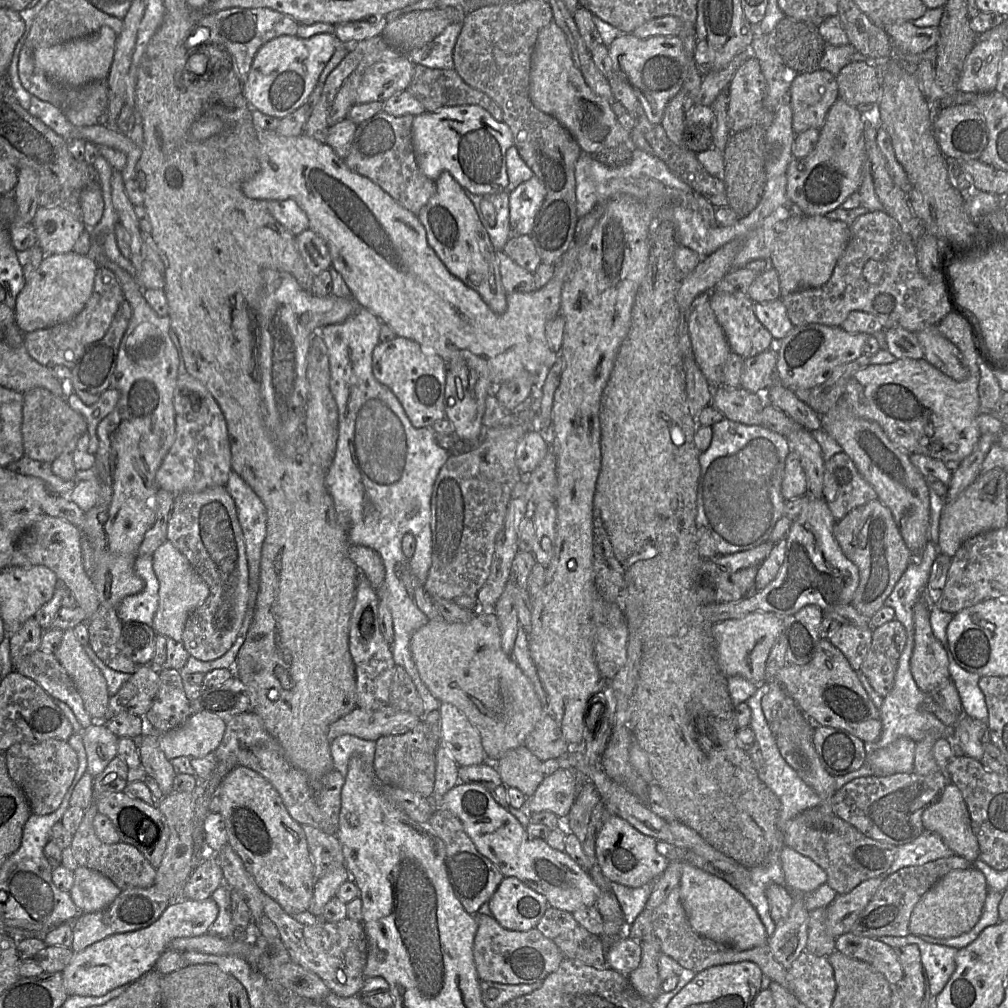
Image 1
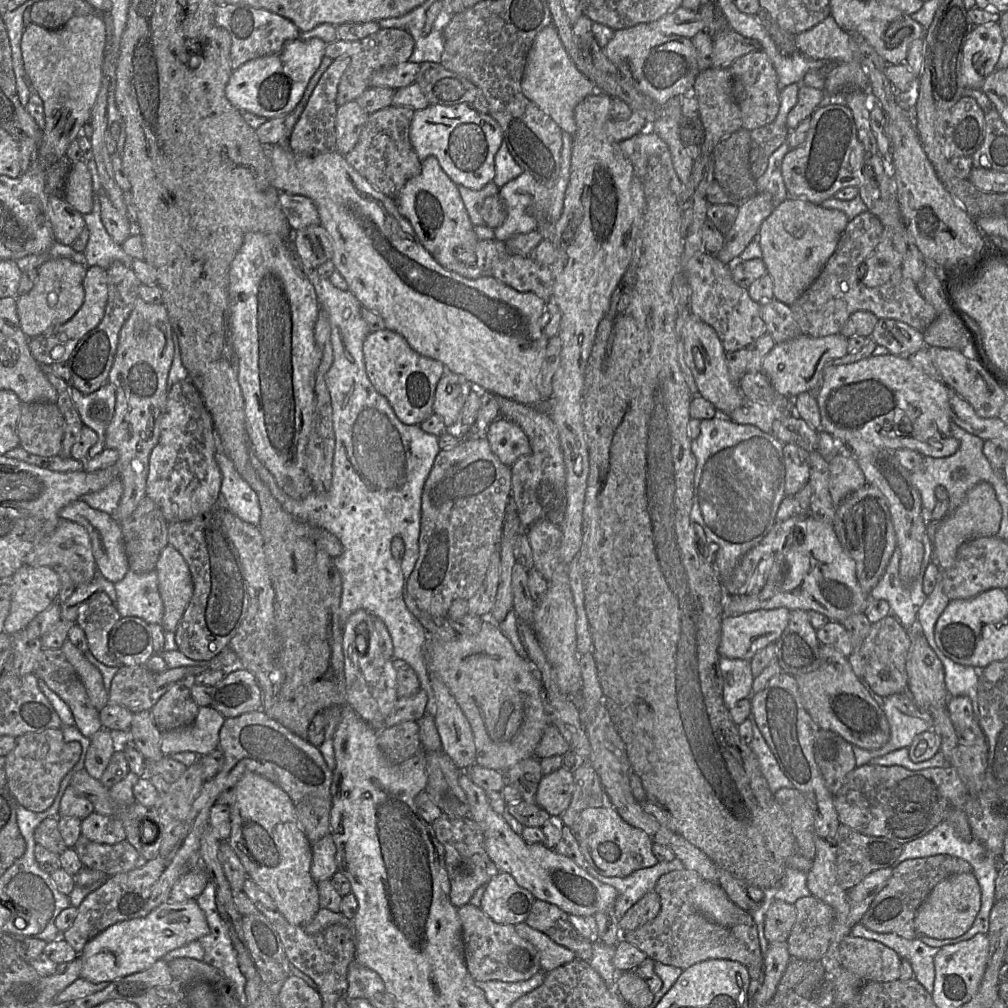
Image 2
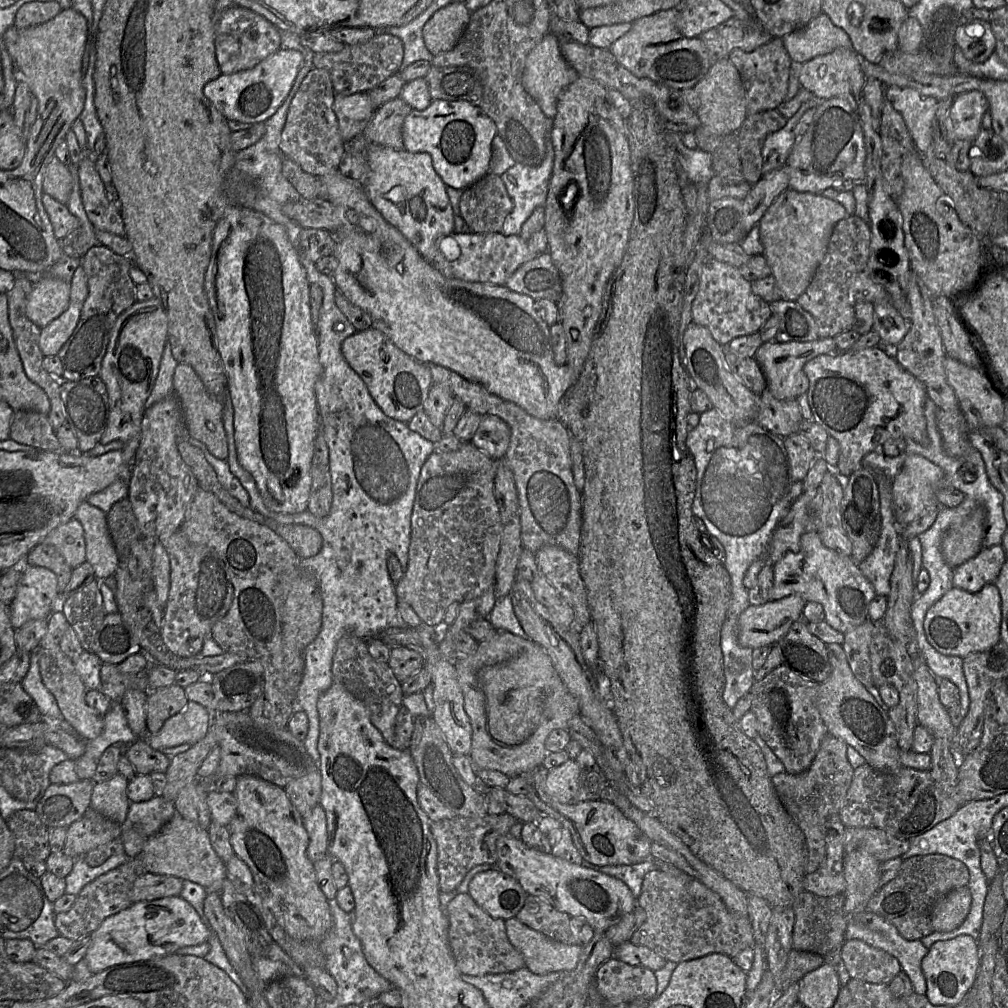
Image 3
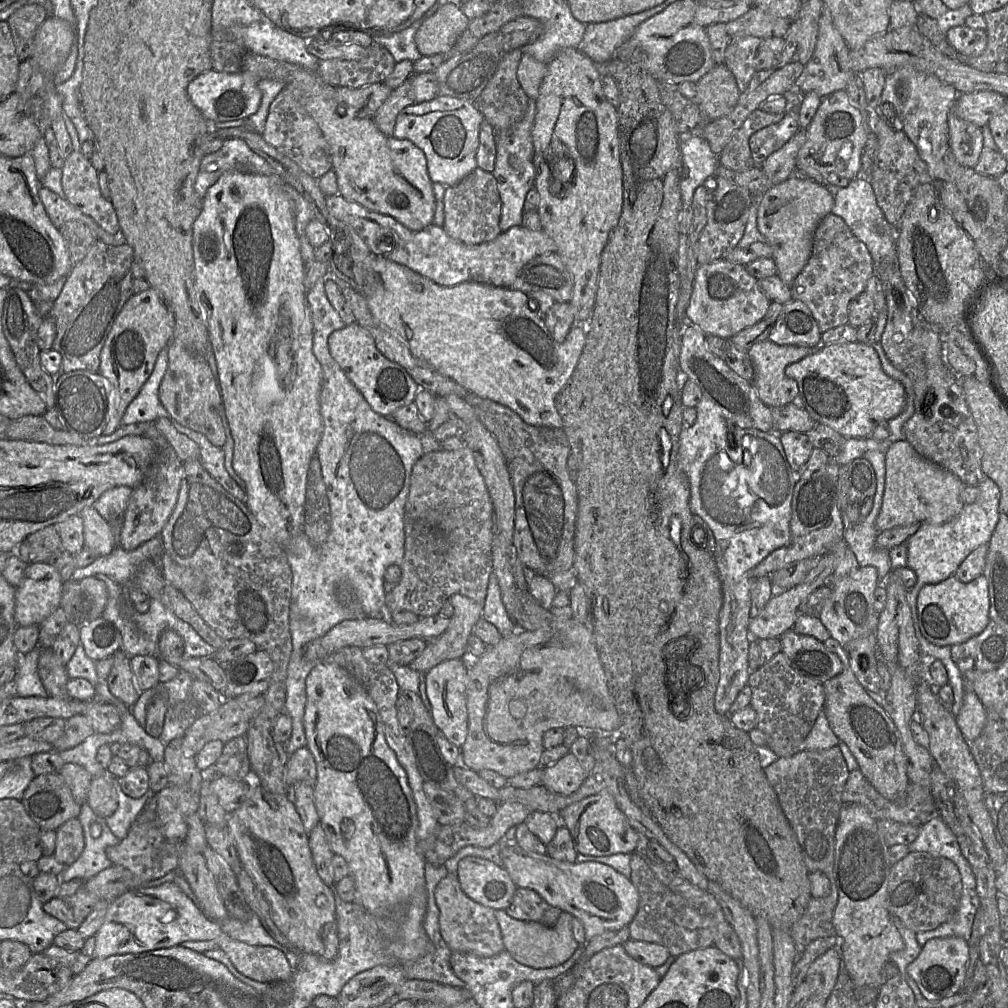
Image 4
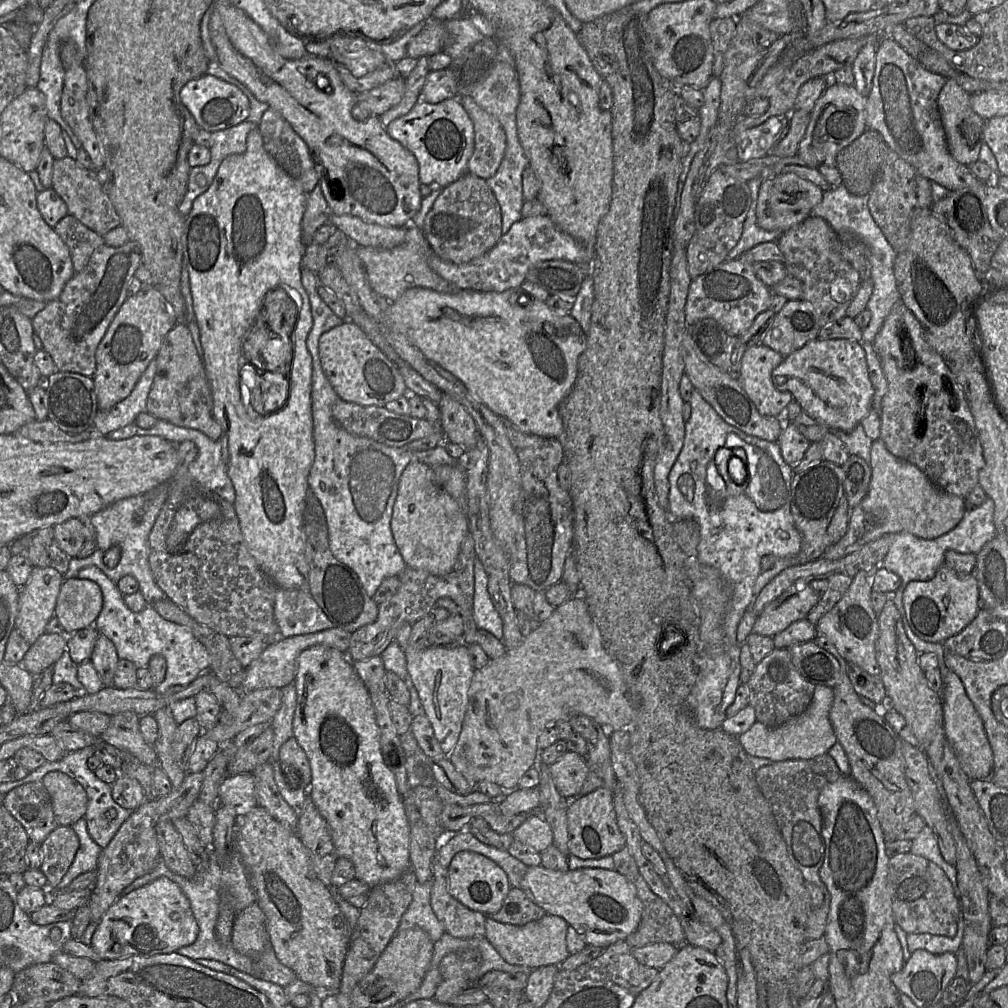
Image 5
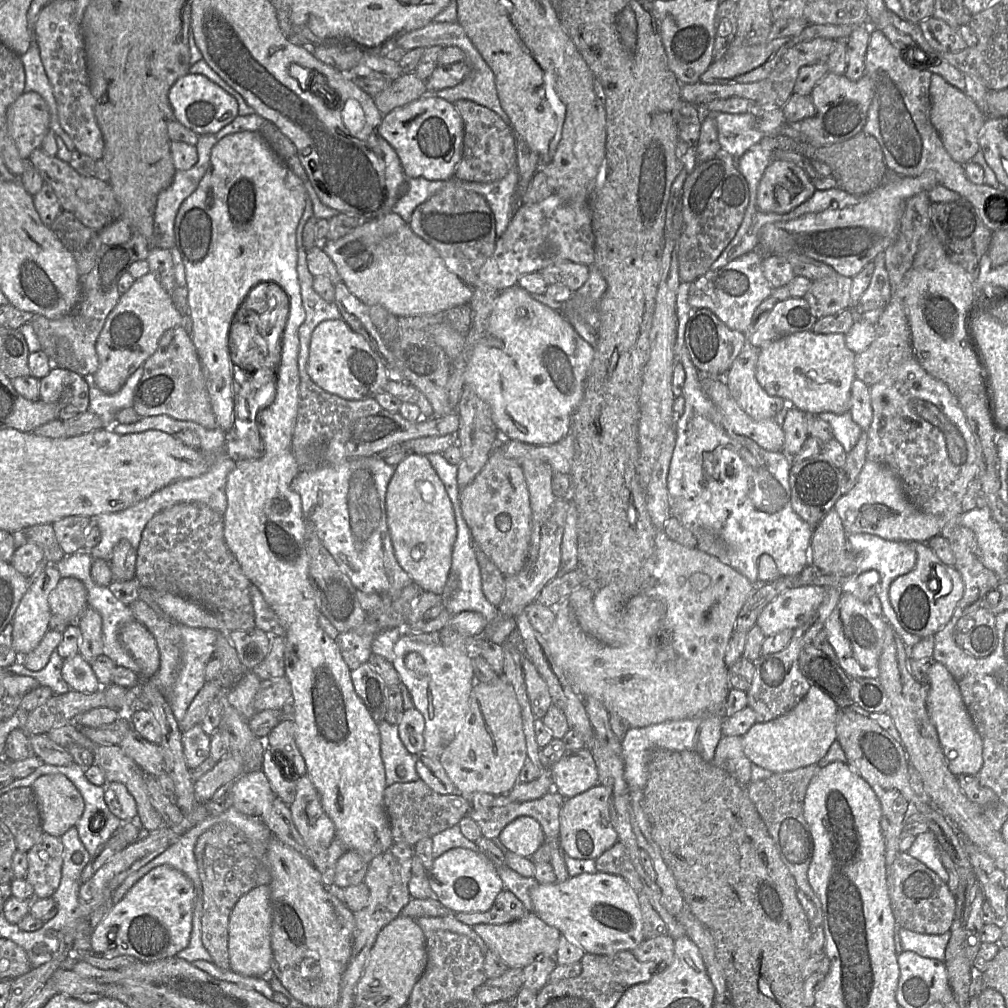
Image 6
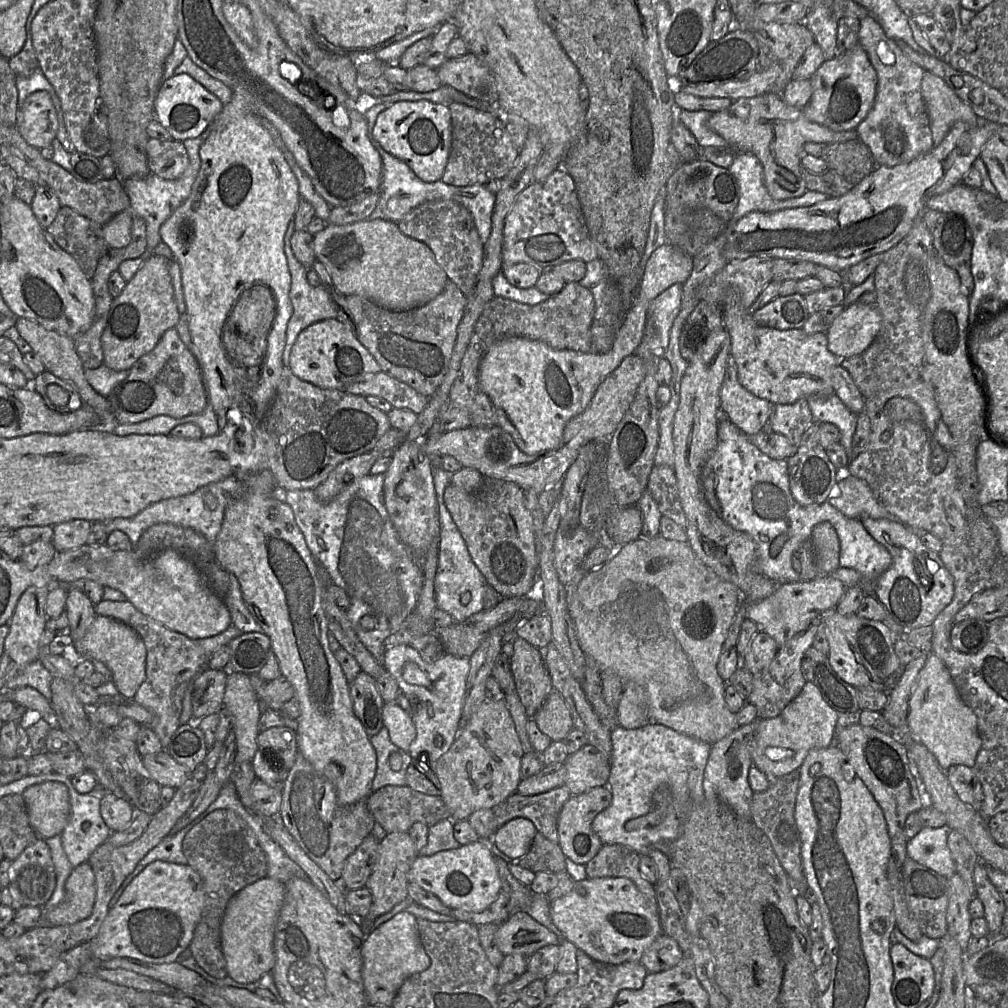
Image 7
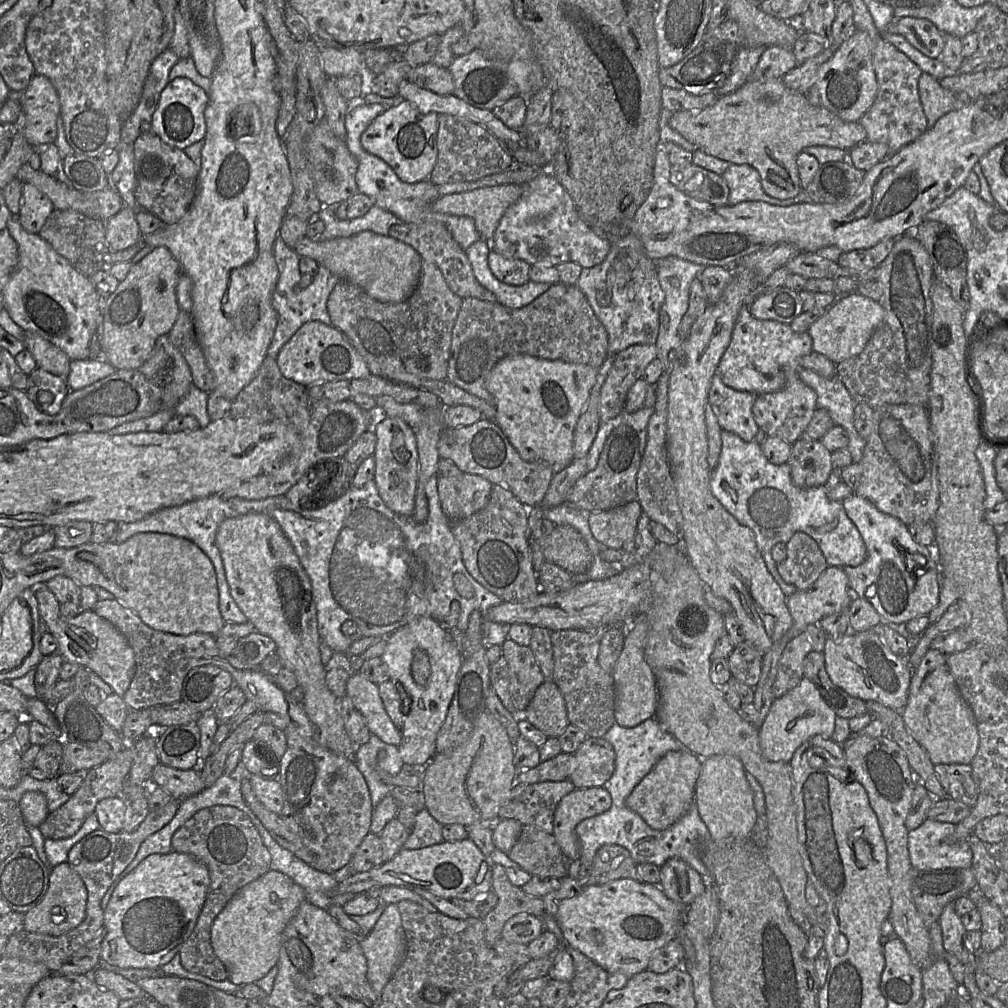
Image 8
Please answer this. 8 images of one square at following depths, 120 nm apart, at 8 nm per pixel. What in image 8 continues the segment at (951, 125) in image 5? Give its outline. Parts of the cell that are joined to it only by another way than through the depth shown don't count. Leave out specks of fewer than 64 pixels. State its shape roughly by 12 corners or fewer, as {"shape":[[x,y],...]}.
{"shape":[[922,73],[918,90],[929,128],[962,107],[938,79]]}

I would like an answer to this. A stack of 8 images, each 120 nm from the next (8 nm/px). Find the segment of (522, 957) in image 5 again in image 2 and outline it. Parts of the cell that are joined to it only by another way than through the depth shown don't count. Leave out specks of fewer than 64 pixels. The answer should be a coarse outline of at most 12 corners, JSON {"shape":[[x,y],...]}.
{"shape":[[526,922],[514,926],[520,937],[536,947],[543,971],[577,958]]}

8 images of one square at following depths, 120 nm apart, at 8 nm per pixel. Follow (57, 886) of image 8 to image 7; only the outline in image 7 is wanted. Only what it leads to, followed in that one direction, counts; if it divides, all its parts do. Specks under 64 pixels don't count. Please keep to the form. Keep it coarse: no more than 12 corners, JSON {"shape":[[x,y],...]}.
{"shape":[[89,863],[75,866],[65,896],[43,923],[74,924],[90,916],[96,896]]}

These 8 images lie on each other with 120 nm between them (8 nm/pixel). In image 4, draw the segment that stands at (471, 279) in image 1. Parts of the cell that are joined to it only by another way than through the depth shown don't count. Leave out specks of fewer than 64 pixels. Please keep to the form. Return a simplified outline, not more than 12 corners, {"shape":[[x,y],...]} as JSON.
{"shape":[[252,52],[283,80],[329,145],[339,195],[411,231],[432,224],[420,148],[373,117],[339,115],[316,71]]}

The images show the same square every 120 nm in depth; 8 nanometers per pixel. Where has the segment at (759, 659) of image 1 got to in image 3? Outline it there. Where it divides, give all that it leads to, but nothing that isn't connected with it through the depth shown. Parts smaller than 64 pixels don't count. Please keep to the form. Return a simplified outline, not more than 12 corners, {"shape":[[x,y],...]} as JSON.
{"shape":[[792,594],[749,605],[738,618],[739,644],[777,644],[805,603]]}

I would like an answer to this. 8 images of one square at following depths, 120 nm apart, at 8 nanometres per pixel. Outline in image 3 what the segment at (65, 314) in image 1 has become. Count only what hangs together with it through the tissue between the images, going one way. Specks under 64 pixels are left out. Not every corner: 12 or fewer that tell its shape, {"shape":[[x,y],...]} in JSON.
{"shape":[[47,273],[33,284],[26,315],[39,328],[65,312],[71,282]]}

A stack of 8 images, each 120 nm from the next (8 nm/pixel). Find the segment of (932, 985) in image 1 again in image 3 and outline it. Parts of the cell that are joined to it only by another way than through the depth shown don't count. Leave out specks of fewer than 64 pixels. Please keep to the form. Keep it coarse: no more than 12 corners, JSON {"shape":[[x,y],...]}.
{"shape":[[849,917],[846,940],[858,939],[898,959],[914,992],[925,995],[922,960],[929,948],[907,940],[883,917]]}

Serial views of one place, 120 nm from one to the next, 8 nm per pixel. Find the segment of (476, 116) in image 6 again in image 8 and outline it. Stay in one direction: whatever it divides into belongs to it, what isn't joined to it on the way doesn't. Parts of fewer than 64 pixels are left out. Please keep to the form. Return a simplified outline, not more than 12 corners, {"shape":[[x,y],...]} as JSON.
{"shape":[[439,114],[435,185],[514,164],[494,135]]}

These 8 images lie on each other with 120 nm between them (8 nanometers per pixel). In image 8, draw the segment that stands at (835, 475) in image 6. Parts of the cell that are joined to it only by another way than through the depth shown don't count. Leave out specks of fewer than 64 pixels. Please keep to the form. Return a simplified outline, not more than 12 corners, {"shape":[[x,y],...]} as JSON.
{"shape":[[799,438],[787,462],[793,484],[826,486],[834,469],[820,440]]}

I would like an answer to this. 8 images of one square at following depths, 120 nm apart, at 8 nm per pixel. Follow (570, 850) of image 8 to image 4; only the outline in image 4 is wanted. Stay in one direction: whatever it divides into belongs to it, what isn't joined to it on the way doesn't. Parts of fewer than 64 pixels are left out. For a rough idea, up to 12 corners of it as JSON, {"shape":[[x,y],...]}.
{"shape":[[607,790],[554,816],[582,855],[633,854],[641,835]]}

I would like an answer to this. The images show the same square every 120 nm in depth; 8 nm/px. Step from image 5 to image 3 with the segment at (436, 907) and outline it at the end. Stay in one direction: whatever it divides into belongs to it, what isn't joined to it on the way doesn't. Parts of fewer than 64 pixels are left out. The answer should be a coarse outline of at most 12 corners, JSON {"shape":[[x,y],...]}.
{"shape":[[468,893],[448,902],[449,945],[461,974],[526,967]]}

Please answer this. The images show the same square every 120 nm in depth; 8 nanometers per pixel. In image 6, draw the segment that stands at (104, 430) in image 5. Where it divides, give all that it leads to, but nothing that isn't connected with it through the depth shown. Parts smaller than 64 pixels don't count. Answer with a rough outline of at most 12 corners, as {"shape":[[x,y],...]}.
{"shape":[[140,366],[114,394],[90,383],[89,411],[104,428],[116,423],[117,412],[132,407],[142,375]]}

